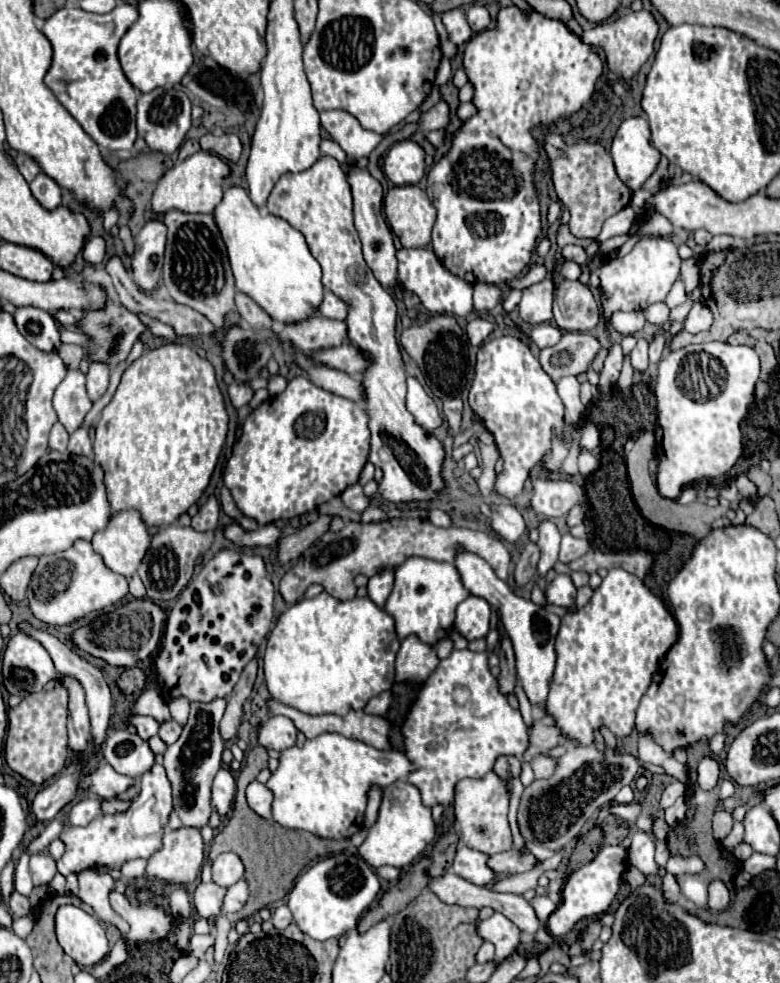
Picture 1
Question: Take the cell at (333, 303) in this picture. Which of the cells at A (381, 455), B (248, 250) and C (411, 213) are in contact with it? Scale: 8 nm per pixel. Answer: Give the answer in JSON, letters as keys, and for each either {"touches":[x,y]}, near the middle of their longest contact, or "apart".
{"A":{"touches":[341,298]},"B":{"touches":[321,302]},"C":"apart"}

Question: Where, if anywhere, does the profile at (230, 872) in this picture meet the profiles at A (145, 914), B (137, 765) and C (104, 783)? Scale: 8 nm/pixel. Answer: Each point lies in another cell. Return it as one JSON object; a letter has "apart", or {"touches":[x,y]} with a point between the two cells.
{"A":"apart","B":"apart","C":"apart"}

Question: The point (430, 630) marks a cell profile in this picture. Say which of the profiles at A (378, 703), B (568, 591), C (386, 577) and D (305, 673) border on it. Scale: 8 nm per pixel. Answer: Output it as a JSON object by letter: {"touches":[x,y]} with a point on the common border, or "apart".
{"A":"apart","B":"apart","C":{"touches":[391,590]},"D":{"touches":[394,622]}}

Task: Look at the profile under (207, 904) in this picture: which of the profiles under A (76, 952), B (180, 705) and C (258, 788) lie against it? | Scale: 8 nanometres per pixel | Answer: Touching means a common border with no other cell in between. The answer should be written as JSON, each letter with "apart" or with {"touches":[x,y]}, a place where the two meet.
{"A":"apart","B":"apart","C":"apart"}

